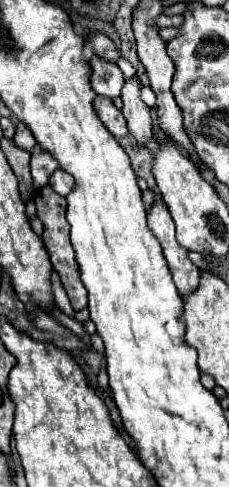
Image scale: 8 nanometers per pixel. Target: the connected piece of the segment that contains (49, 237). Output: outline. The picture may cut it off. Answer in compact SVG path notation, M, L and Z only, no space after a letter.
M45 186L41 190L35 192L35 204L37 204L37 216L41 218L45 230L43 230L43 242L45 242L45 248L51 256L51 262L53 262L53 268L55 272L59 274L61 278L61 284L73 304L75 310L81 310L87 306L87 290L79 278L79 266L75 262L75 254L73 254L73 246L69 242L69 222L65 218L65 206L67 206L67 200L63 196L59 196L57 192L53 192L51 186Z

